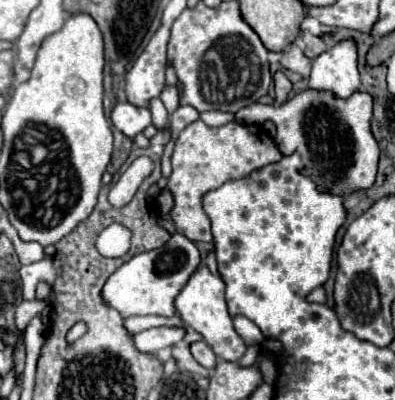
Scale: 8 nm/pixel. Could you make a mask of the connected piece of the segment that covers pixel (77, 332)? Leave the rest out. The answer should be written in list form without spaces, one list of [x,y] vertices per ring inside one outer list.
[[[78,321],[78,323],[74,323],[72,325],[72,329],[66,333],[66,341],[68,341],[68,345],[72,345],[76,339],[80,339],[84,333],[86,333],[86,323],[84,321]]]

